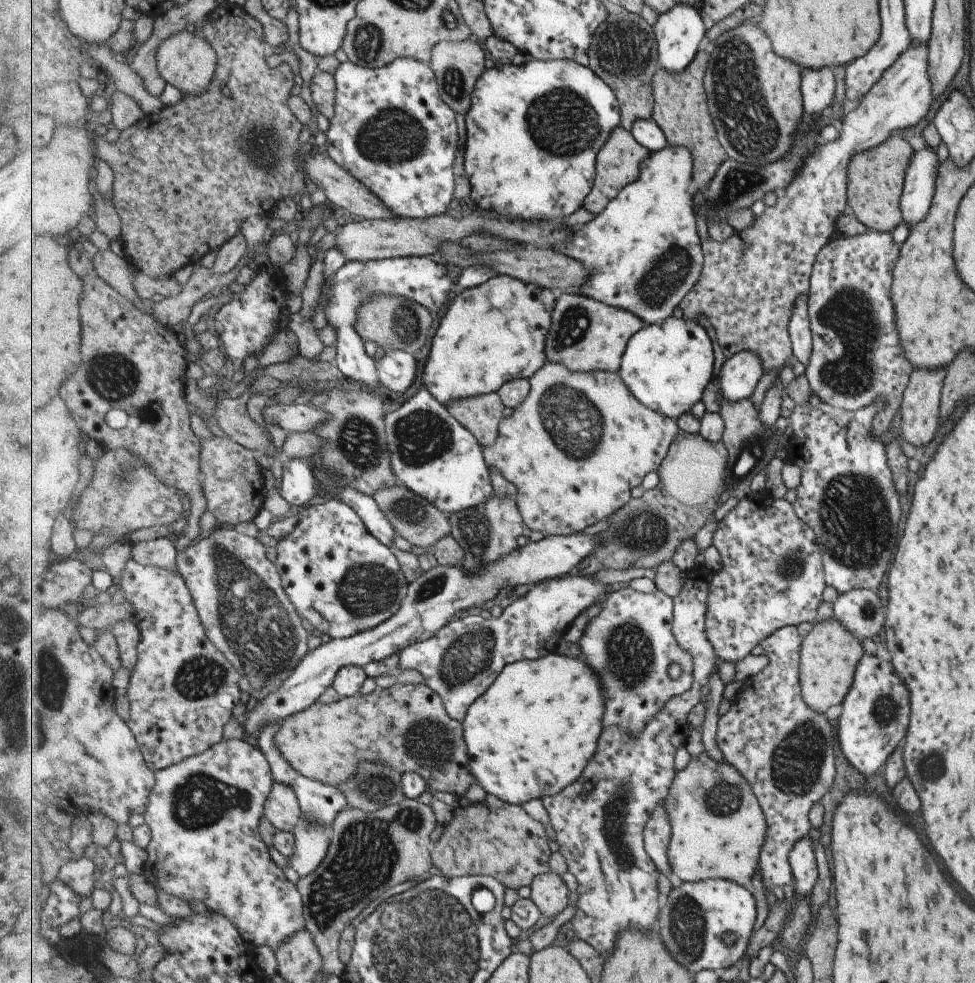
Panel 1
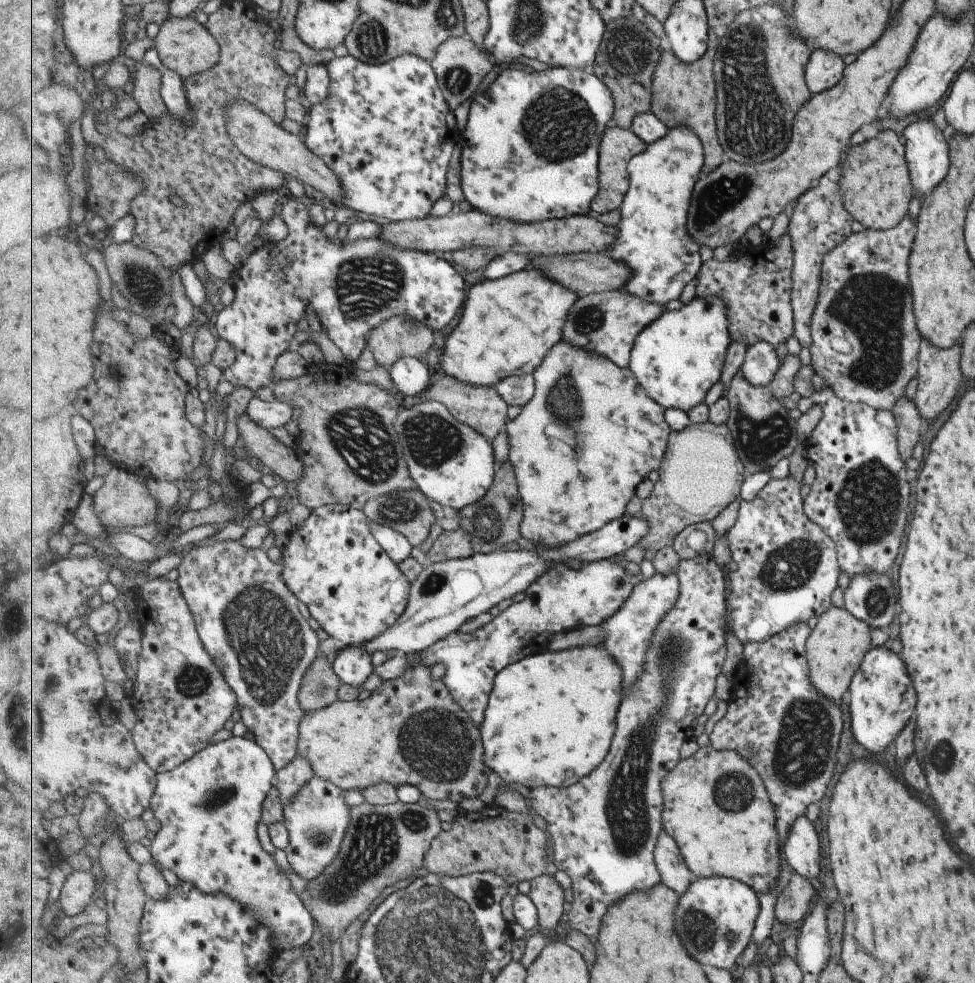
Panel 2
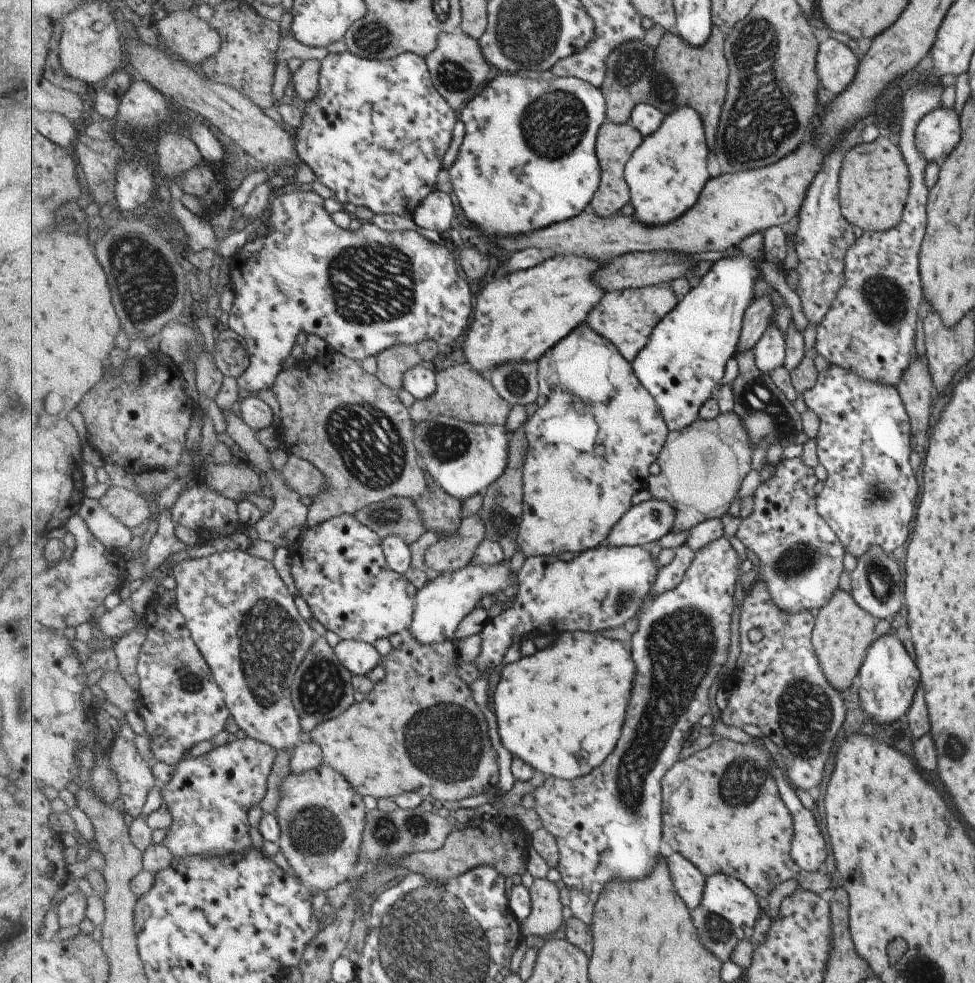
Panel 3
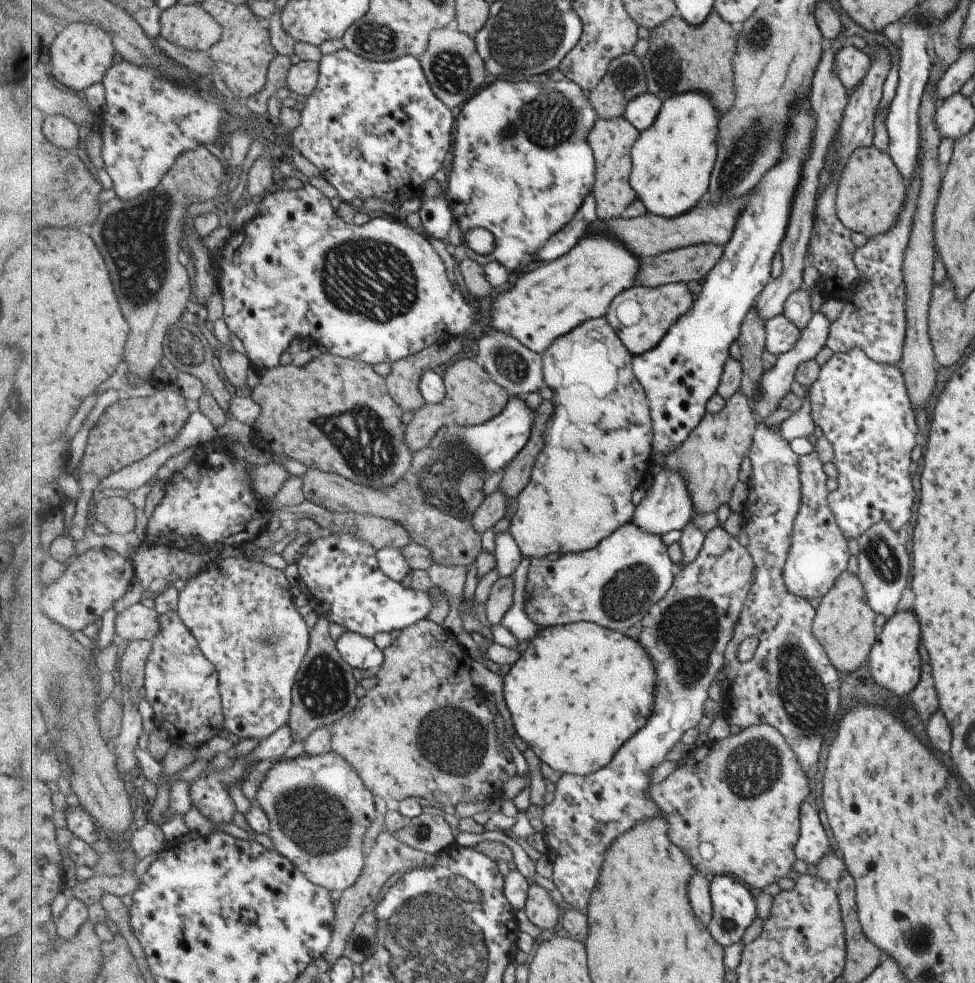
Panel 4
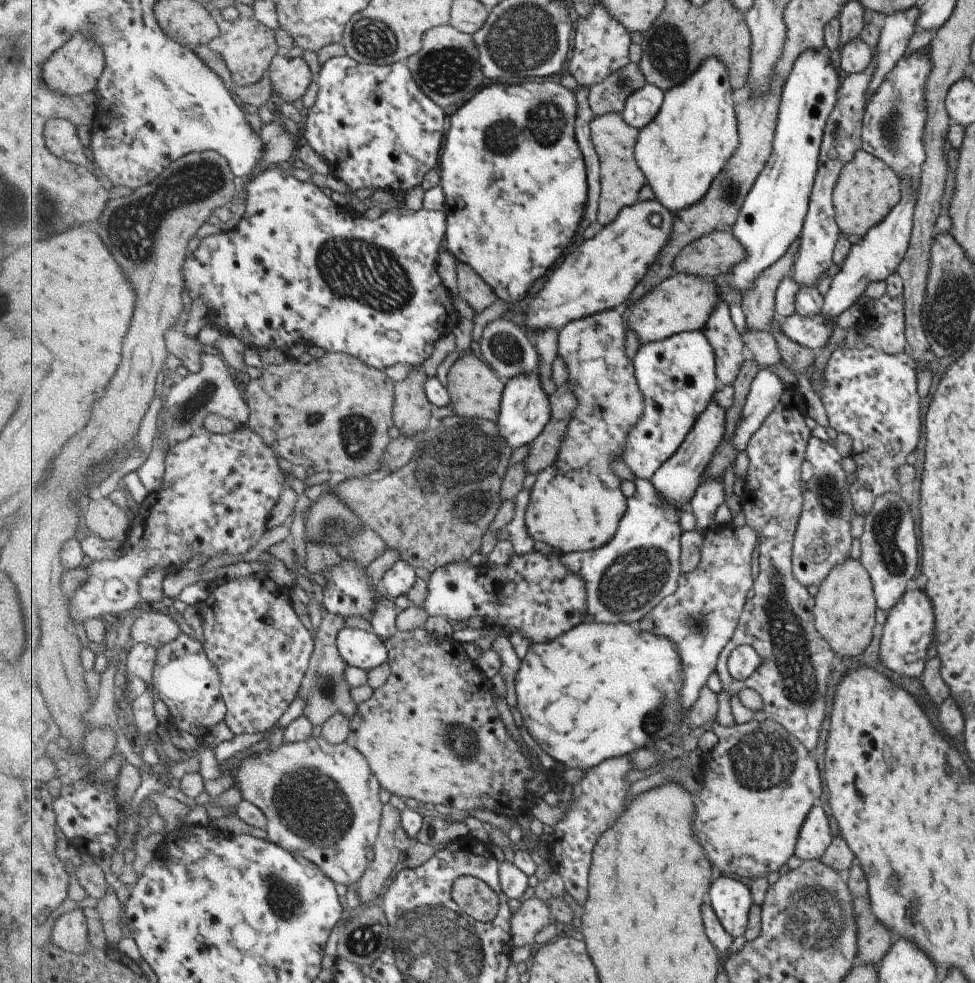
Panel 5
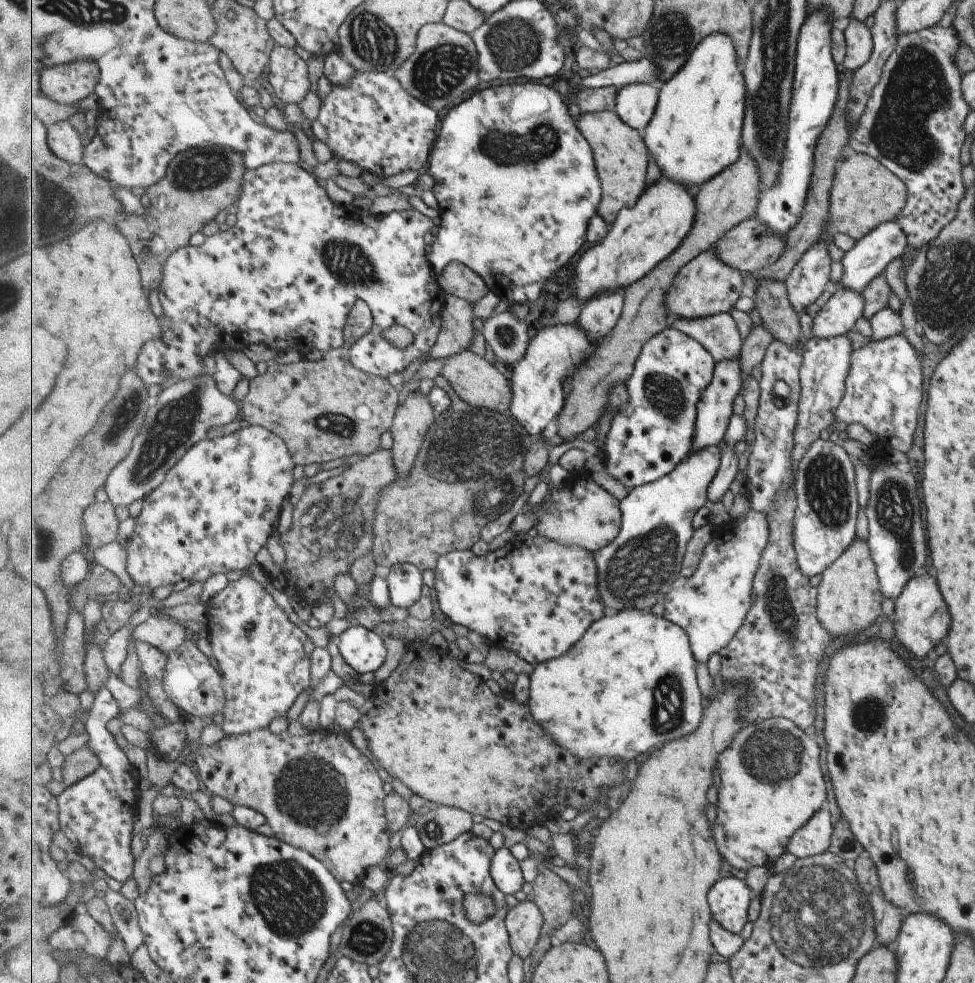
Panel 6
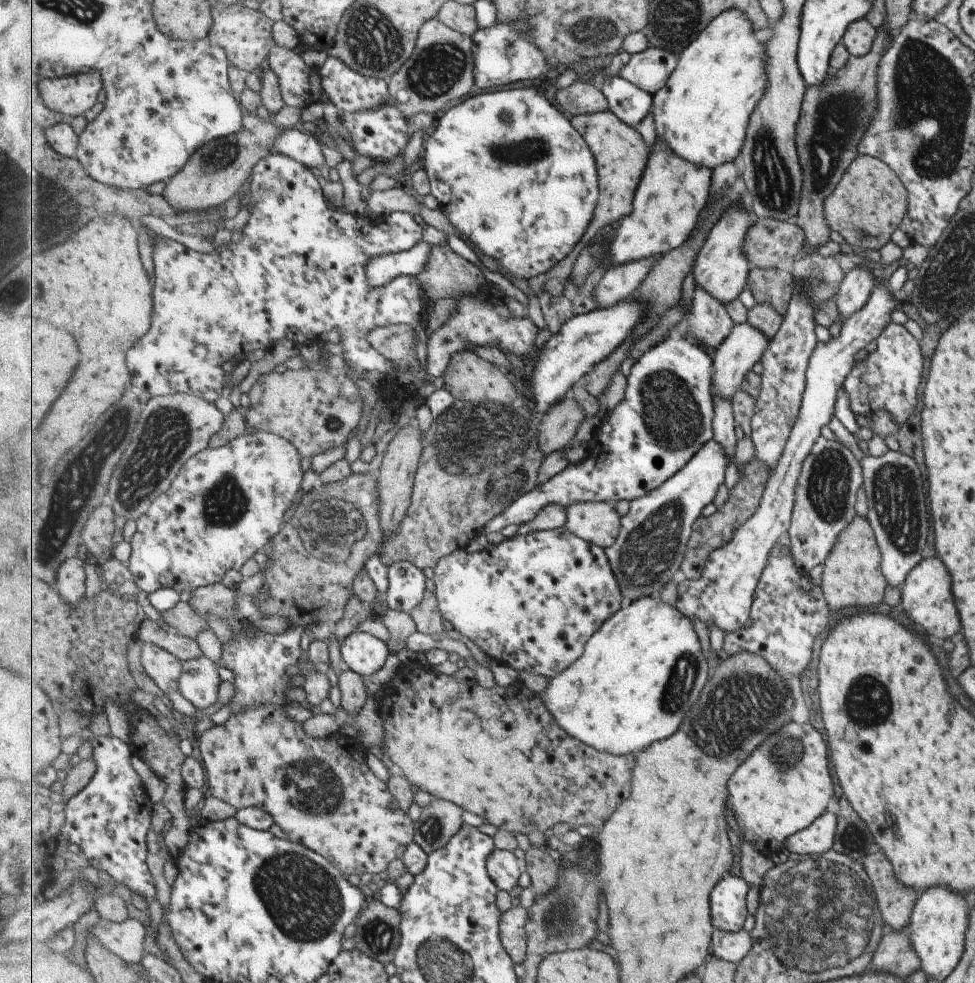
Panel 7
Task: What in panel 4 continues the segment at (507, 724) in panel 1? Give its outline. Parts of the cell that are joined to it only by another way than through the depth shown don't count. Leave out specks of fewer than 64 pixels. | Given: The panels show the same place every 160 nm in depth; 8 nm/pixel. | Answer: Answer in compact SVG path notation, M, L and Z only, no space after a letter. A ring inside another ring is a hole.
M578 622L556 627L540 629L539 634L530 640L521 658L504 676L504 698L506 706L514 722L513 727L517 735L524 740L535 752L536 756L549 767L565 773L590 775L612 762L617 751L635 736L652 718L656 708L657 670L649 656L649 652L639 644L639 639L633 640L624 632L603 628L597 623Z

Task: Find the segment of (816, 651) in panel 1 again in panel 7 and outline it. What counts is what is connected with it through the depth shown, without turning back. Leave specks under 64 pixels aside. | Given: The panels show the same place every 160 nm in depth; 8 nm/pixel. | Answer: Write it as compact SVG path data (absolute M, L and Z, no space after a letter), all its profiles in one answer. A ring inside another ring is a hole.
M855 515L852 522L836 536L835 546L833 546L831 552L823 562L820 587L824 590L824 597L828 602L829 608L833 610L847 608L847 606L861 606L856 608L866 608L866 606L875 606L881 602L886 580L880 571L880 560L880 552L874 539L873 529L869 526L866 517Z

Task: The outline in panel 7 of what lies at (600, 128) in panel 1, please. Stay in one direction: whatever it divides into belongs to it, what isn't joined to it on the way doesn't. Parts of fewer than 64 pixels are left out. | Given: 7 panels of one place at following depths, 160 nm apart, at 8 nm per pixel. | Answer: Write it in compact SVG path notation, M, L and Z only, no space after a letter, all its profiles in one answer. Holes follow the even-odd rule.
M533 87L529 90L507 90L507 92L491 92L491 94L480 94L461 101L458 105L449 109L438 121L434 130L426 135L424 150L424 169L428 172L431 183L431 194L437 198L442 206L441 211L447 216L452 226L465 235L483 254L494 258L507 271L520 278L528 279L551 270L555 264L565 260L573 248L581 242L583 234L587 232L597 198L600 195L600 176L596 163L596 156L592 153L587 142L571 122L555 108L543 94L537 94ZM419 243L410 251L382 254L373 257L366 264L366 272L371 289L376 289L401 275L419 274L428 263L430 244Z

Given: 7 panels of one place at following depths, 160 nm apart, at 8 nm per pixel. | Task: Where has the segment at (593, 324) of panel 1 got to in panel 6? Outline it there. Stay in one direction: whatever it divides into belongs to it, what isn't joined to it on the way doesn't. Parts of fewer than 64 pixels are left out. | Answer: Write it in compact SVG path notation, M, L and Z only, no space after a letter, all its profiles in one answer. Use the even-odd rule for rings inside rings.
M715 247L702 252L680 272L666 297L670 318L706 317L709 315L731 314L737 300L743 294L743 274L733 265L727 264Z

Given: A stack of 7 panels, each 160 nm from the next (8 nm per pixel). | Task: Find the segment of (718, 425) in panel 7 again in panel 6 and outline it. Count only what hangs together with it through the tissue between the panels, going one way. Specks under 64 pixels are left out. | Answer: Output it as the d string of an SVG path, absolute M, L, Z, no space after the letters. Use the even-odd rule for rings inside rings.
M726 438L720 442L719 446L722 450L722 459L720 471L717 473L716 478L713 479L712 486L708 490L708 498L711 502L721 500L727 494L727 490L731 488L733 480L737 478L737 474L739 474L737 472L739 470L737 448L733 445L728 445Z

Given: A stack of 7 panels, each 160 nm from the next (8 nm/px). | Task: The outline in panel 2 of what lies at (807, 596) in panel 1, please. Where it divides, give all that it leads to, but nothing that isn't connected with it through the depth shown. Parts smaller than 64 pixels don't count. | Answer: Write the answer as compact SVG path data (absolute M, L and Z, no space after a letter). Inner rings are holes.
M790 476L770 479L754 499L741 502L738 518L727 532L731 558L738 565L738 569L729 574L731 593L727 597L727 620L742 644L769 640L795 622L805 623L811 616L823 615L829 608L831 592L839 576L837 548L828 533L806 516L801 508L799 488L801 484Z

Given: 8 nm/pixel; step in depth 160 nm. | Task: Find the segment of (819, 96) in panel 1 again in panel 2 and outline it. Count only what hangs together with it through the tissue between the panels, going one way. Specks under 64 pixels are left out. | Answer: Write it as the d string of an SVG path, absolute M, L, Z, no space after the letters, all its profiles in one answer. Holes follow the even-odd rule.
M814 49L805 70L805 82L813 94L828 91L843 78L842 56L825 49Z

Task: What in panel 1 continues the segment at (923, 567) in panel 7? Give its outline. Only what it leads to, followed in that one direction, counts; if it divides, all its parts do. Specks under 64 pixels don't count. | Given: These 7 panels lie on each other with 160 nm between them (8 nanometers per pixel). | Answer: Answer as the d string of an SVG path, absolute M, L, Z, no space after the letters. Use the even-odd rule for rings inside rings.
M866 652L858 660L852 683L853 692L849 692L849 700L845 700L845 704L842 704L841 714L837 718L837 736L840 736L840 749L849 764L853 769L867 776L877 772L883 766L889 754L899 745L899 740L905 736L905 728L909 720L909 694L903 682L897 678L890 660L882 660Z

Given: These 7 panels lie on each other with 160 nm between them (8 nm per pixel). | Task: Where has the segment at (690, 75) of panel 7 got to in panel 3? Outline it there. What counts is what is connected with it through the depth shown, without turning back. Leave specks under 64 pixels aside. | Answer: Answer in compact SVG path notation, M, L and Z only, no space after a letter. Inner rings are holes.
M681 105L664 118L659 130L644 137L640 147L633 153L626 167L625 180L632 191L631 204L635 216L648 225L672 223L696 206L704 192L705 185L711 180L709 174L709 146L705 138L703 118L691 105Z

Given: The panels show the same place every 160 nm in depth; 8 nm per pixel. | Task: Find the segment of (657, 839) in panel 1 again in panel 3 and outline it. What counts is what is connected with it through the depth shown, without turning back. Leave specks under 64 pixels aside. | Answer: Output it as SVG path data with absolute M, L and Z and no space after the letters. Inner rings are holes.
M673 854L668 858L673 880L677 880L677 890L681 898L689 904L689 908L697 908L704 898L707 877L693 861L686 859L682 854Z

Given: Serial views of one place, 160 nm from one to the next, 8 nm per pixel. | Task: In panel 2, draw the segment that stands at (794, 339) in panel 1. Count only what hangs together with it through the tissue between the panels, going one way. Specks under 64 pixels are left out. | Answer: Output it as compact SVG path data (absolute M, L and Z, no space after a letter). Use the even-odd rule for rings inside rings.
M822 177L817 186L810 188L797 198L795 204L790 209L788 212L788 235L792 244L792 267L790 274L790 303L794 326L792 334L798 340L801 347L808 348L812 341L810 337L810 318L817 302L820 268L823 257L833 251L838 244L841 244L852 233L849 226L851 226L853 219L843 208L837 184L826 177Z

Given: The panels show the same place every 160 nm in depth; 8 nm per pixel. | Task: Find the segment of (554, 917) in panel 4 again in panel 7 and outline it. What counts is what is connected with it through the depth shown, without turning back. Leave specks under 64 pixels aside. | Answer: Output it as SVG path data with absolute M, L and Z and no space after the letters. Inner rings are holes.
M517 905L505 911L500 922L500 935L504 947L509 956L512 956L513 962L522 966L528 951L526 924L529 919L529 909Z

